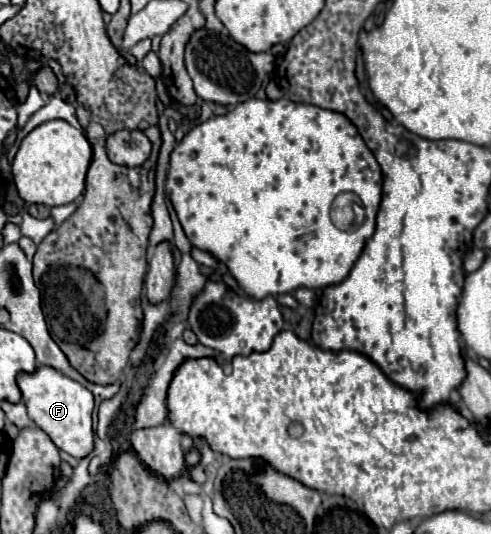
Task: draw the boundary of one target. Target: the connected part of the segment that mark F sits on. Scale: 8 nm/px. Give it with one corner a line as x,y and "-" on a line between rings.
38,367
36,373
22,373
18,377
18,387
22,391
22,401
28,409
30,419
50,435
54,445
60,451
70,453
76,459
84,459
94,449
94,429
92,429
92,411
94,411
94,395
72,381
70,377
58,373
52,367

